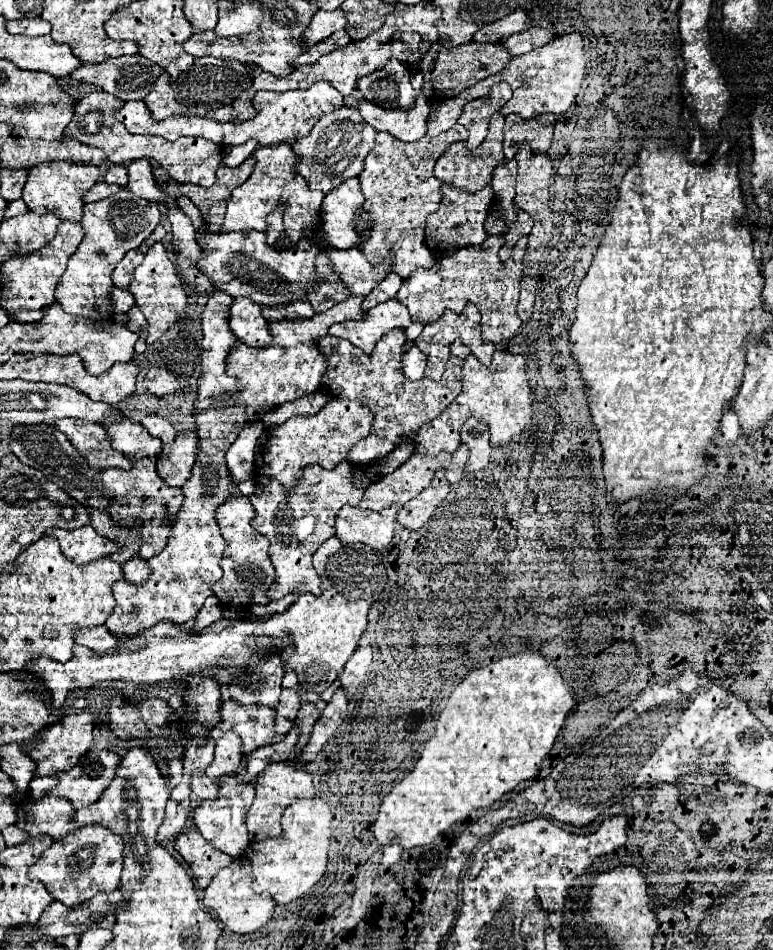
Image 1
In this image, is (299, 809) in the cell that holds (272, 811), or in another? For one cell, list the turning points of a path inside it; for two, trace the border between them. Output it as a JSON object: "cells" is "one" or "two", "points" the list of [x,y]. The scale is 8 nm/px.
{"cells":"two","points":[[251,843],[260,843],[268,838],[278,837],[282,833],[281,819],[285,809],[294,800],[316,796]]}

